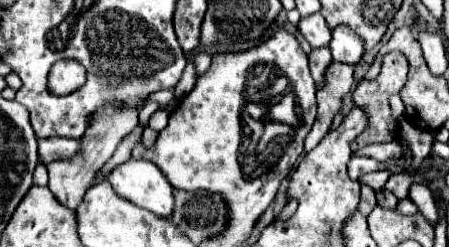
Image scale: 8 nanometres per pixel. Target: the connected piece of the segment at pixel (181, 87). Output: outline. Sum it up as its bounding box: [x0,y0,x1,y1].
[174,59,196,99]

